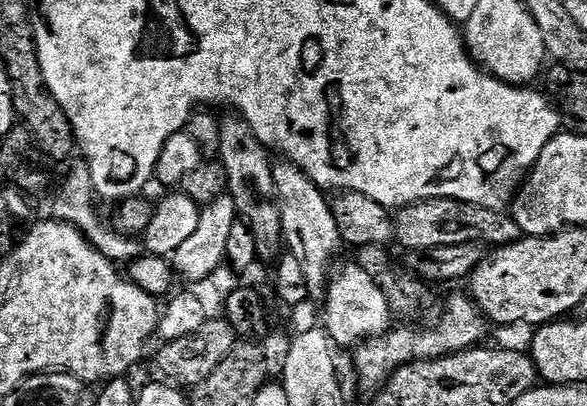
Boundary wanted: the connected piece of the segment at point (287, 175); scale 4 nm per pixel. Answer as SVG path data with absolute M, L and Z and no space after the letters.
M289 162L274 164L274 194L280 210L283 237L295 236L298 239L297 251L303 266L304 278L307 280L307 290L311 301L321 301L327 291L327 283L331 279L330 263L334 255L344 248L342 235L336 226L334 211L328 196L318 187L303 168L298 168Z

